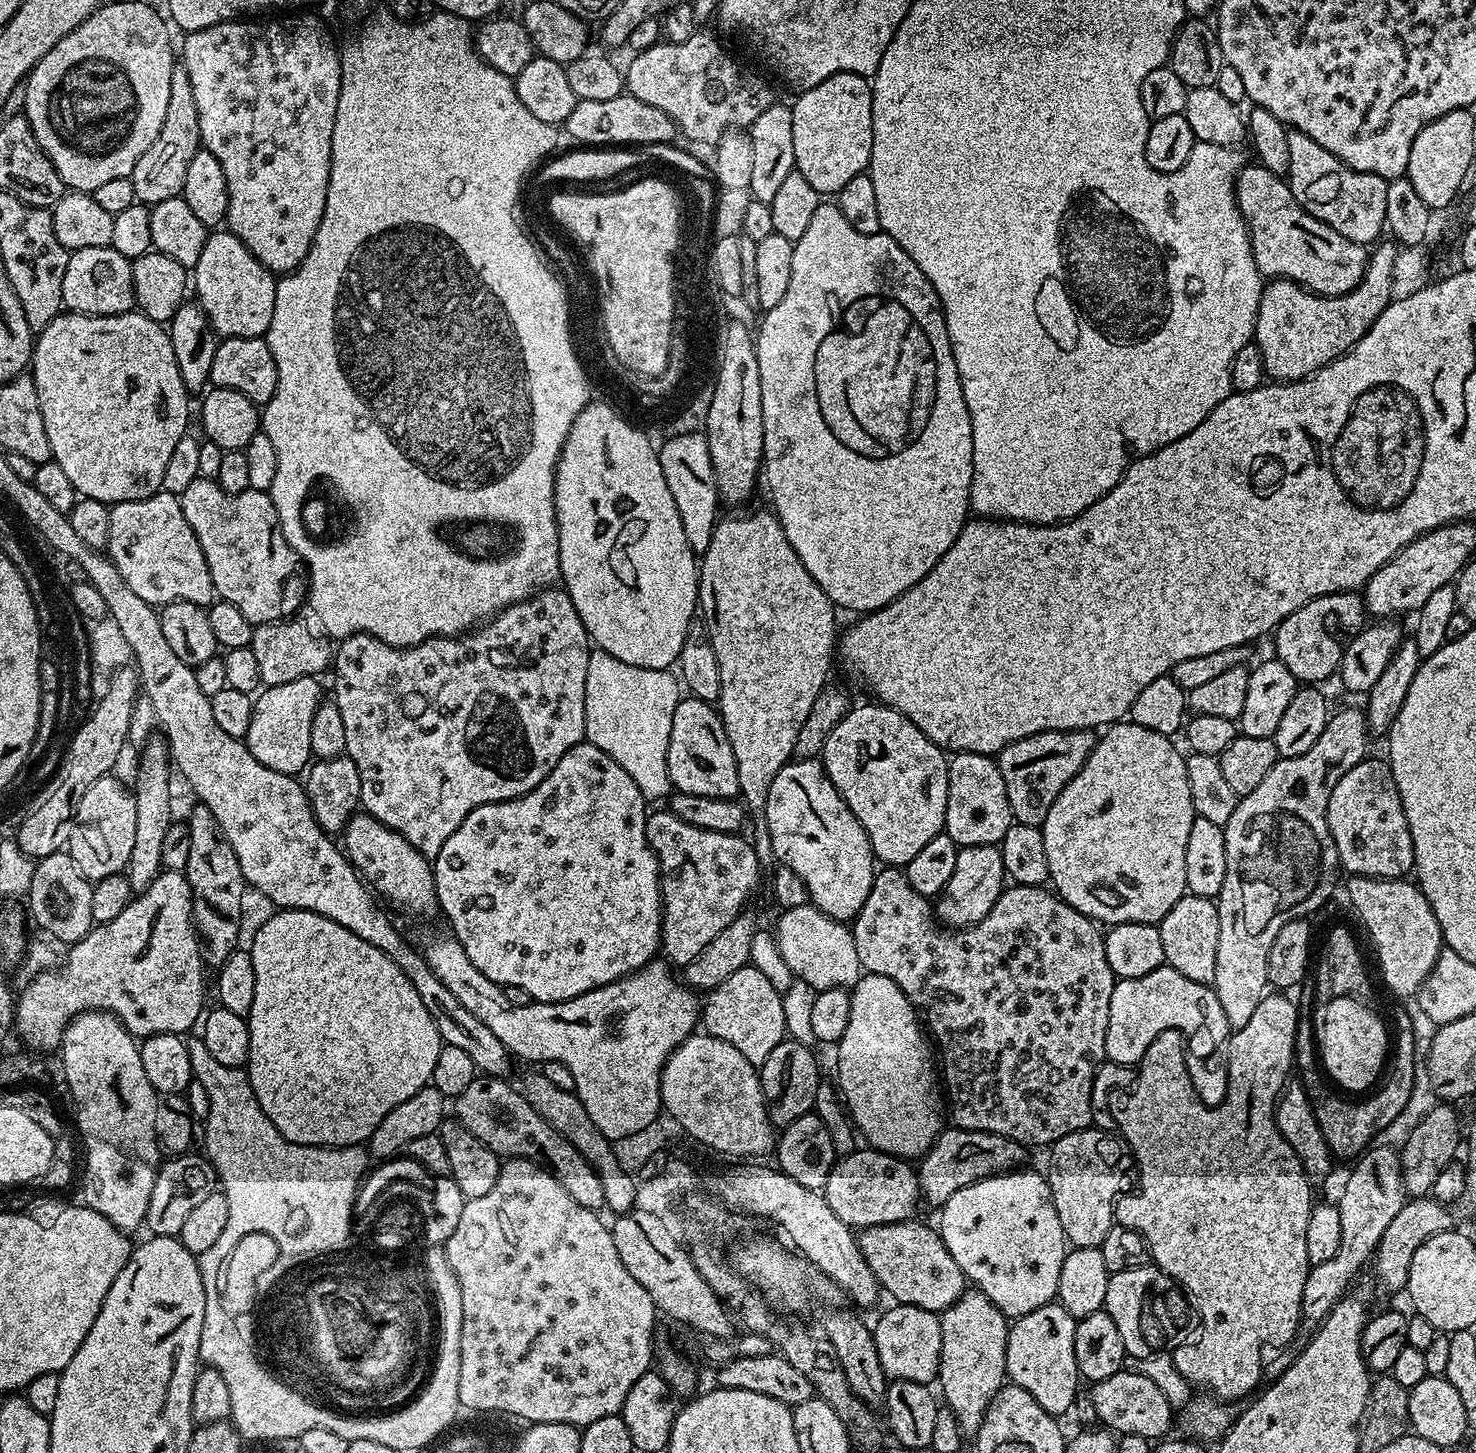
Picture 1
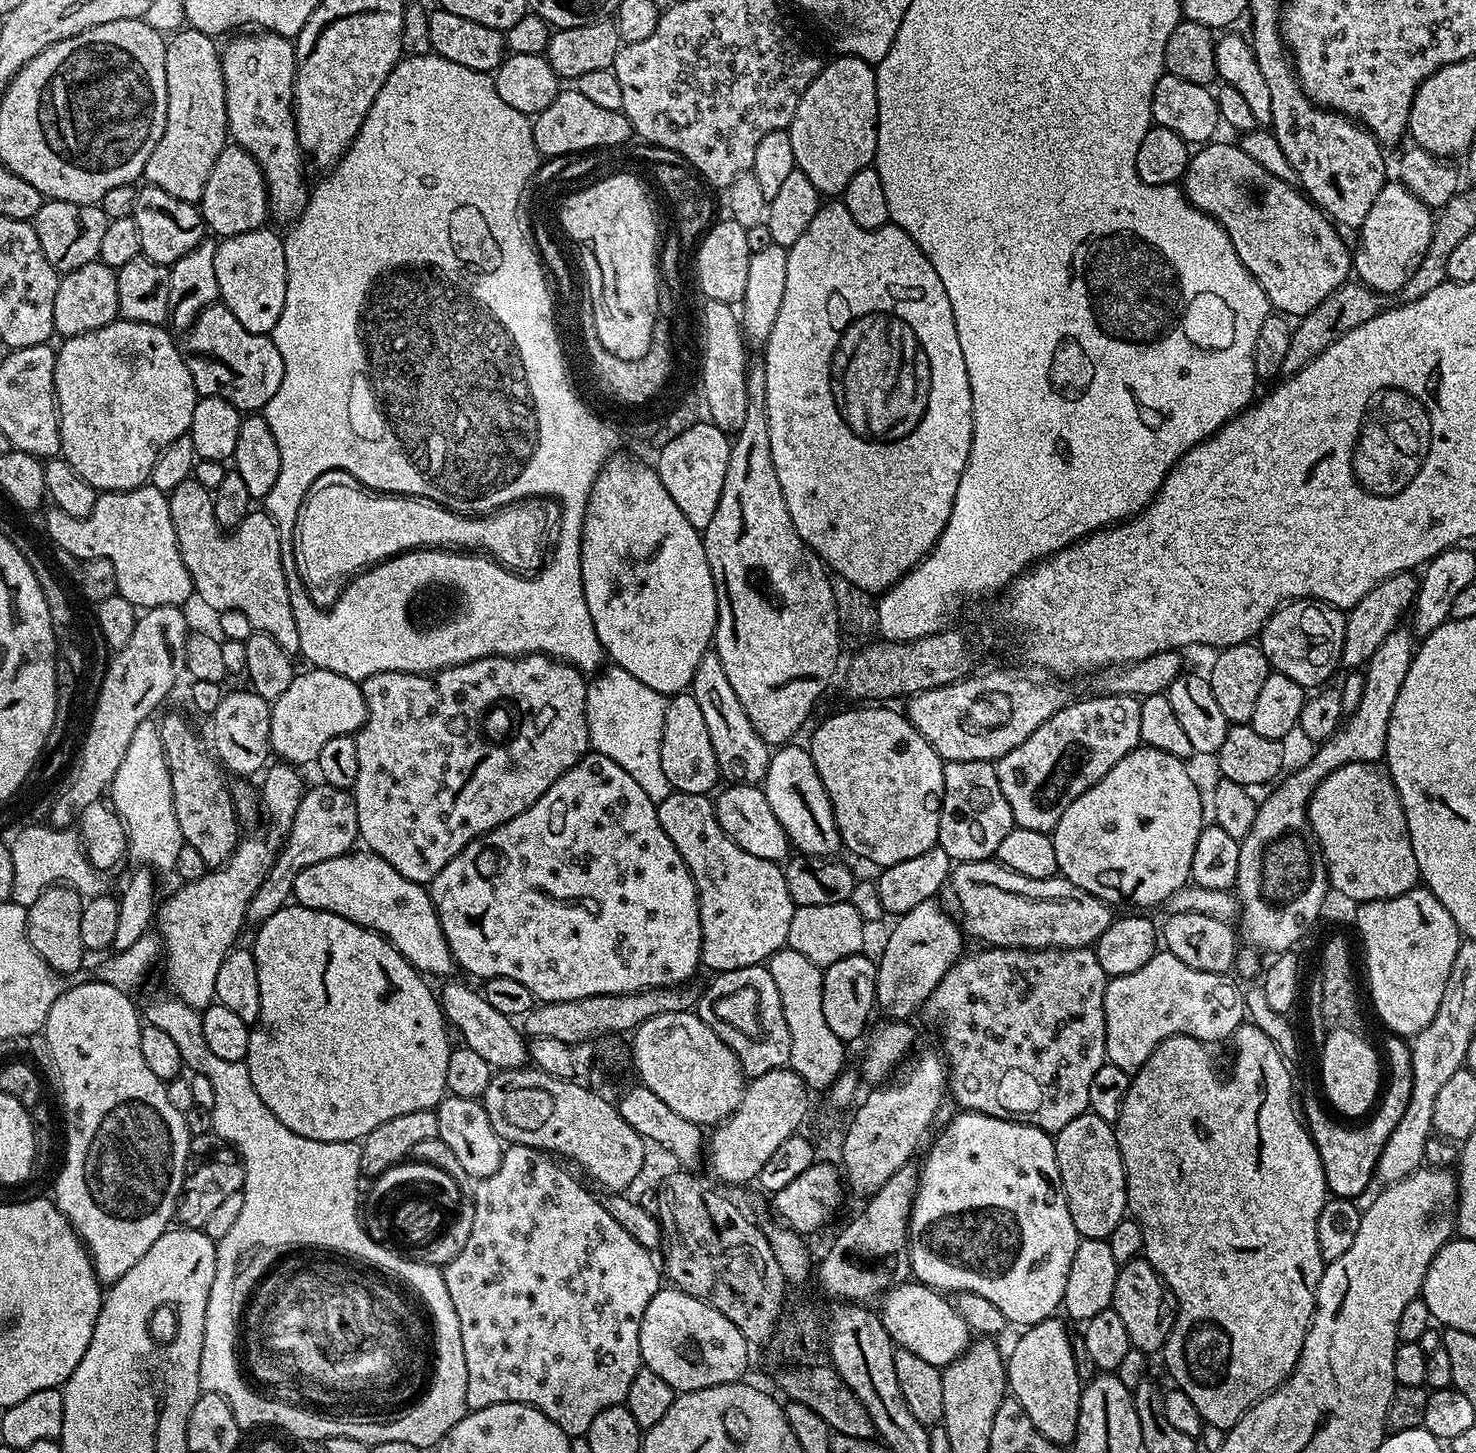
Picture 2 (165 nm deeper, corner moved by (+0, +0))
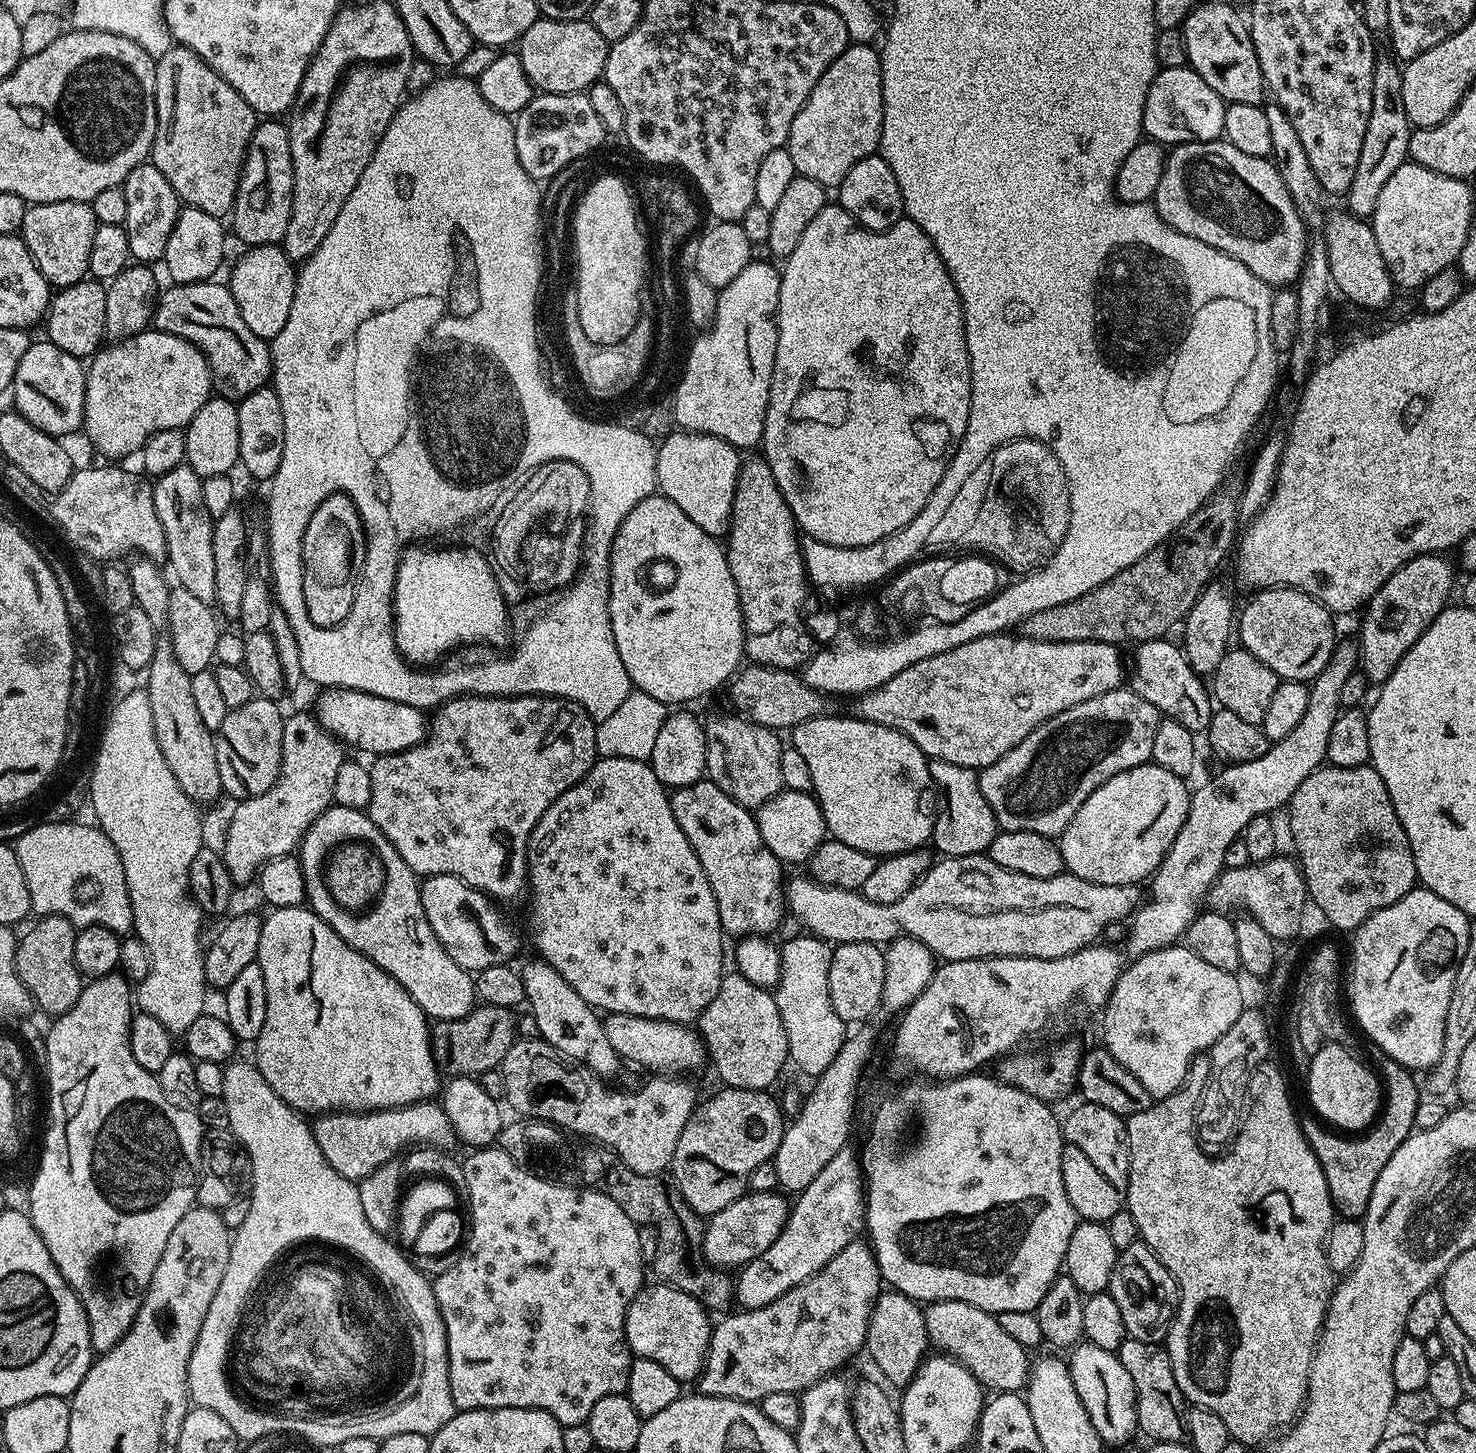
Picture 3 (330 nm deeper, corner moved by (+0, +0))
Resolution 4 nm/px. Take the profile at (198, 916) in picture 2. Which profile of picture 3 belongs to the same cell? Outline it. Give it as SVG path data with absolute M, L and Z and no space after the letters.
M311 711L296 712L289 715L284 722L282 730L282 762L278 770L278 778L266 794L258 794L249 800L239 801L231 809L232 817L229 820L229 832L222 855L224 865L232 876L233 885L240 886L248 879L255 877L260 871L260 866L268 860L279 856L286 856L297 851L300 839L306 830L319 816L334 804L334 781L338 775L338 766L342 766L346 759L346 748L321 726L319 720Z

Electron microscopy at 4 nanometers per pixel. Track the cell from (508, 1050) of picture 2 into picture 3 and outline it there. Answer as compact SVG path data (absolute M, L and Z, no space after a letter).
M328 808L306 830L298 845L300 869L304 875L304 894L307 907L338 934L354 950L358 950L370 962L394 978L418 1002L424 1015L437 1020L457 1020L470 1014L477 1007L476 982L473 973L468 972L438 942L430 922L426 918L426 910L422 910L420 884L415 872L402 862L402 854L394 850L394 846L374 826L367 811L359 808Z

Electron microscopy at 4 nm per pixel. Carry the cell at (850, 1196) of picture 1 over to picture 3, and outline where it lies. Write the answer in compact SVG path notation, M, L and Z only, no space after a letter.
M776 1190L749 1191L734 1202L730 1202L726 1210L718 1210L718 1214L714 1214L707 1221L704 1230L703 1259L714 1268L736 1270L758 1258L762 1250L770 1250L770 1245L778 1238L778 1234L784 1229L784 1224L788 1220L790 1204L783 1198L785 1199Z

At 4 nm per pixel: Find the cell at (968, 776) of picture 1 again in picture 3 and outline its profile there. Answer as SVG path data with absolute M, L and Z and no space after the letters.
M929 759L928 769L938 793L936 825L932 831L931 843L941 857L979 856L987 853L990 842L994 842L998 831L996 815L990 810L990 802L980 789L979 775L971 768L954 766L954 762Z

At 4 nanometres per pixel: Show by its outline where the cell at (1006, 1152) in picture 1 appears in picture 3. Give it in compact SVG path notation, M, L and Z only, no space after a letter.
M857 1238L853 1240L850 1246L846 1246L838 1254L834 1254L834 1258L830 1258L830 1262L826 1262L826 1266L822 1266L822 1270L815 1272L805 1284L799 1284L790 1289L789 1292L782 1294L782 1298L778 1298L773 1304L767 1304L761 1308L753 1308L751 1310L736 1310L733 1316L726 1317L720 1325L717 1323L712 1329L707 1356L698 1377L699 1391L705 1396L717 1396L718 1398L730 1398L731 1400L747 1400L749 1402L758 1402L762 1398L766 1398L766 1394L779 1394L782 1390L797 1394L803 1393L804 1389L809 1388L811 1384L817 1384L825 1376L833 1375L839 1369L836 1367L843 1360L854 1355L859 1348L861 1351L865 1347L868 1339L868 1323L870 1322L872 1305L875 1304L881 1291L882 1277L880 1275L880 1267L876 1261L876 1255L873 1254L871 1247L863 1239Z

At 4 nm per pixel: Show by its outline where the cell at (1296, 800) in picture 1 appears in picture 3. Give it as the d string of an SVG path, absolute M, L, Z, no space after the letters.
M1429 554L1427 556L1416 556L1410 562L1406 562L1390 578L1386 578L1383 586L1375 592L1371 600L1368 601L1363 609L1364 621L1361 622L1360 640L1358 639L1358 651L1360 654L1359 667L1368 678L1369 685L1379 686L1390 678L1394 666L1402 662L1402 658L1422 638L1422 634L1438 618L1438 614L1444 611L1449 603L1448 595L1453 595L1454 584L1452 588L1452 564L1440 554Z

